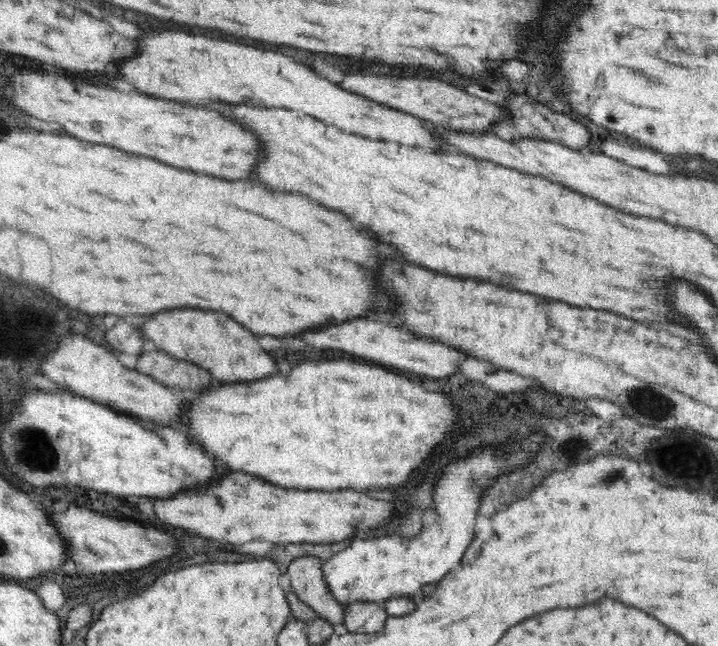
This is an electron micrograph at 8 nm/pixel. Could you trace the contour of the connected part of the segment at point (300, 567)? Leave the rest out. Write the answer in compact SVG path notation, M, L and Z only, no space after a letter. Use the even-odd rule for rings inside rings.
M316 556L294 558L287 567L290 586L318 616L328 620L332 627L338 626L343 624L344 606L334 599L332 591L328 589L322 566Z

